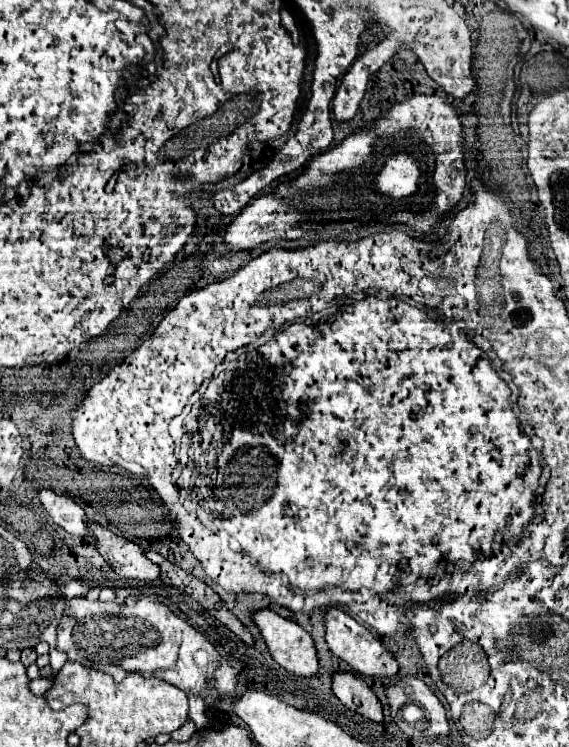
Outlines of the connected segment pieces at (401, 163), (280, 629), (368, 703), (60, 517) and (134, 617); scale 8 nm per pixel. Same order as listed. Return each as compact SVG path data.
M396 155L386 161L374 181L374 187L378 193L388 197L408 197L418 189L418 175L420 171L412 157Z
M270 609L254 613L254 623L258 625L270 655L286 671L300 677L312 677L318 673L318 655L314 639L298 623L282 619Z
M336 673L332 677L332 691L348 709L376 723L384 721L382 703L360 677L354 677L352 673Z
M42 489L38 493L38 497L40 497L40 503L46 507L46 511L50 513L50 517L56 525L60 525L70 535L78 535L78 537L88 535L90 529L88 529L86 513L72 497L56 495L50 489Z
M74 597L74 599L64 599L64 603L66 603L66 607L64 607L64 617L60 619L60 625L58 625L58 651L62 651L62 653L66 653L68 655L68 659L72 659L72 661L86 661L86 665L88 667L94 667L94 669L100 669L100 671L104 671L104 673L108 673L108 675L112 675L116 681L122 681L128 673L142 673L142 675L154 675L154 677L158 677L158 679L164 679L164 681L168 681L168 683L172 683L174 687L178 687L178 689L182 689L182 691L186 691L186 693L190 693L190 691L194 691L196 695L206 695L206 689L208 689L208 675L212 675L214 677L214 687L216 687L216 691L218 691L218 695L220 697L224 697L224 699L234 699L236 697L236 685L238 685L238 677L236 677L236 673L234 673L234 669L226 663L226 659L222 659L220 657L220 653L214 649L214 645L202 635L202 633L198 633L196 629L192 629L192 625L190 623L186 623L186 621L182 621L180 617L176 617L168 606L160 601L152 601L152 599L142 598L138 600L134 605L118 605L118 603L104 603L104 601L88 601L86 597Z

